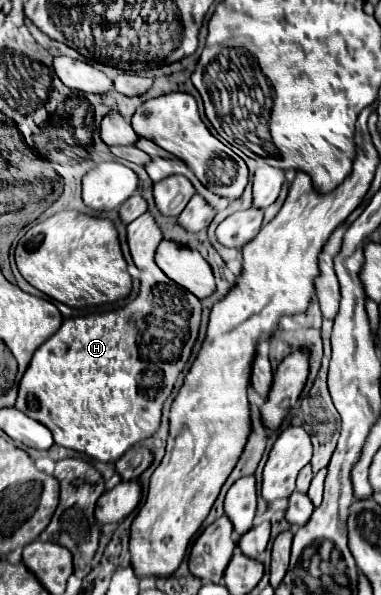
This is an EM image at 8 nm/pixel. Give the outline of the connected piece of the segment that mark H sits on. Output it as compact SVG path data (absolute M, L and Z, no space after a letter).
M146 211L142 213L138 219L134 219L130 225L128 225L128 245L130 245L130 253L132 253L132 259L136 263L136 267L140 269L140 293L138 297L128 303L126 307L118 309L118 311L110 311L110 313L94 313L94 315L86 315L86 317L74 317L74 319L66 319L62 323L62 327L46 341L42 343L42 347L34 353L22 381L20 381L20 391L18 391L18 399L16 399L16 407L18 411L30 415L32 419L44 423L52 435L54 435L54 443L56 445L62 445L62 447L68 447L68 449L74 449L74 451L80 451L80 453L86 453L88 457L96 459L96 461L104 461L104 463L114 463L118 461L132 445L136 445L138 441L144 441L148 437L152 437L152 433L158 431L160 427L160 417L162 417L162 405L164 401L170 397L172 389L174 389L174 383L178 379L178 375L182 373L182 369L186 367L190 355L192 355L192 349L184 349L184 343L186 343L186 337L192 337L194 345L196 345L196 339L198 339L198 331L200 331L200 317L202 317L202 303L196 295L192 295L190 291L186 291L184 287L180 287L178 283L174 283L172 279L168 279L160 269L158 265L154 263L154 251L158 247L158 243L162 241L162 233L154 221L154 217Z

